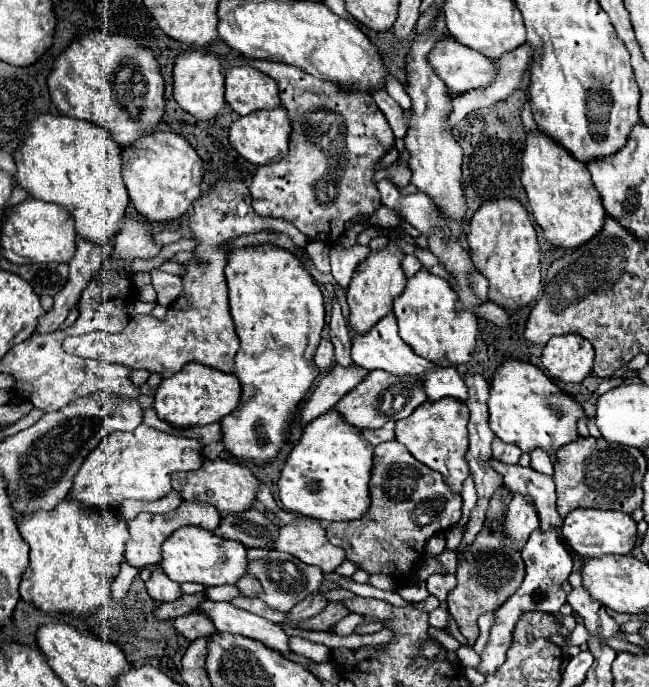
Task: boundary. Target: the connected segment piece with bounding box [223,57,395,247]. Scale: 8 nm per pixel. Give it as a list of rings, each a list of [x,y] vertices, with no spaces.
[[[229,57],[223,67],[235,67],[241,63],[251,63],[255,69],[267,73],[279,83],[281,89],[281,103],[289,111],[289,119],[293,125],[293,133],[289,139],[289,153],[271,165],[259,165],[249,191],[253,197],[255,213],[263,217],[281,217],[293,223],[301,233],[309,235],[311,241],[323,241],[327,245],[335,245],[345,231],[345,223],[361,213],[371,215],[379,205],[379,191],[373,183],[375,163],[385,155],[385,151],[395,143],[395,135],[381,115],[381,109],[373,103],[369,93],[357,89],[345,89],[333,81],[321,81],[299,67],[275,61],[259,61],[259,59],[245,59],[245,57]]]

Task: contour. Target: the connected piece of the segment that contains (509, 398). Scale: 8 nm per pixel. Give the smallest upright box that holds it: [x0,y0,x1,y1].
[489,359,583,453]

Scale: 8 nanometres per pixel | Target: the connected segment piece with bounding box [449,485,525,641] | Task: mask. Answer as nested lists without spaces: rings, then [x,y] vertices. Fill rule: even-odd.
[[[501,485],[491,501],[489,501],[489,509],[487,509],[487,521],[483,531],[475,537],[475,541],[465,547],[465,551],[459,555],[459,565],[455,571],[457,577],[457,587],[449,593],[449,613],[455,617],[461,633],[469,639],[475,641],[479,637],[479,627],[477,627],[477,619],[483,613],[489,613],[493,609],[497,609],[501,603],[505,603],[505,599],[509,599],[509,595],[513,595],[513,591],[517,591],[517,587],[521,587],[523,579],[525,579],[525,561],[521,557],[519,551],[513,551],[513,547],[505,545],[505,503],[501,503],[501,491],[505,491],[509,495],[509,489],[505,485]],[[493,519],[501,519],[501,525],[497,531],[489,531],[489,521]]]

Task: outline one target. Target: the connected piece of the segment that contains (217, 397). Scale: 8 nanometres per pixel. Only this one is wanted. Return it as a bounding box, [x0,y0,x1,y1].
[153,363,241,427]

